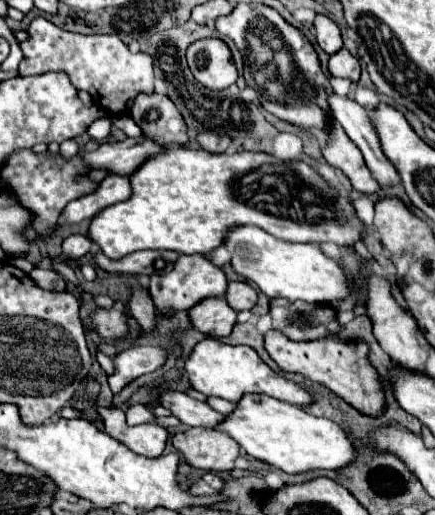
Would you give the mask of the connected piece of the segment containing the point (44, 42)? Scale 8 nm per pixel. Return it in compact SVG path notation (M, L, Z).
M34 17L26 33L28 39L18 43L24 53L18 69L20 75L66 71L76 89L88 91L92 101L112 115L128 113L138 93L154 93L152 57L146 53L132 53L118 35L78 35L54 27L44 17Z

